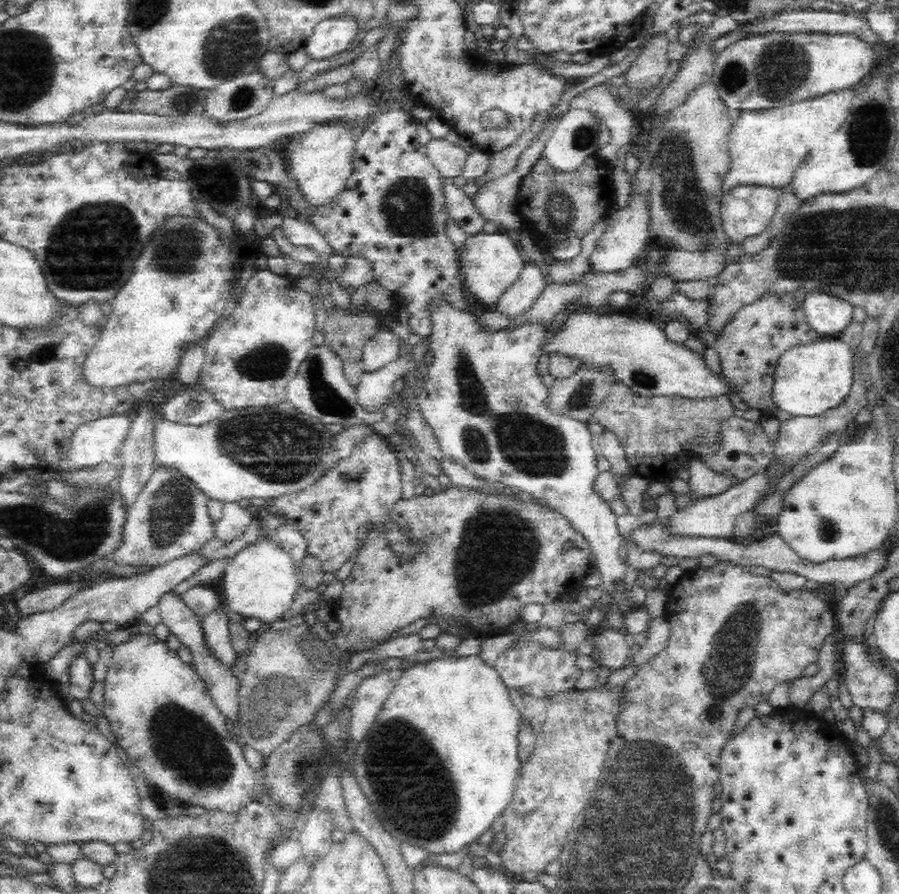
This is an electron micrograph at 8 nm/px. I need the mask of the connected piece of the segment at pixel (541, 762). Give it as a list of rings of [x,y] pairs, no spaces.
[[[508,686],[511,701],[525,712],[536,731],[536,742],[530,753],[528,762],[522,764],[521,777],[512,801],[502,814],[505,823],[504,832],[509,836],[503,851],[500,851],[502,867],[509,873],[541,872],[550,870],[550,862],[558,859],[570,832],[574,829],[575,820],[595,791],[597,779],[607,760],[607,752],[612,746],[616,729],[612,718],[618,712],[616,707],[617,690],[602,688],[580,690],[570,688],[560,692],[544,692],[532,694],[524,692],[517,686]]]

